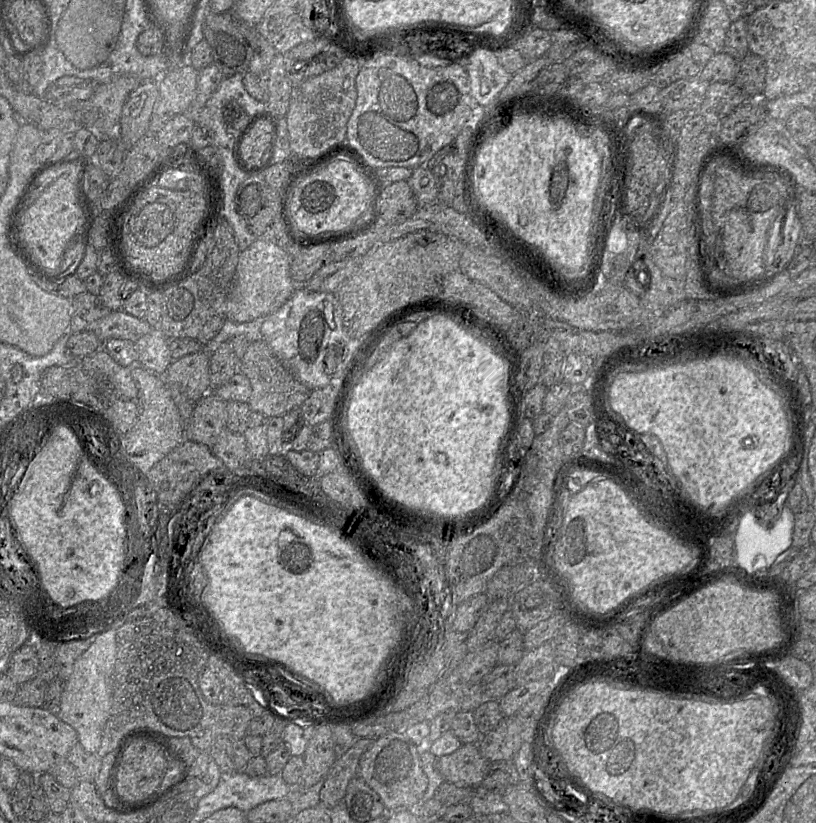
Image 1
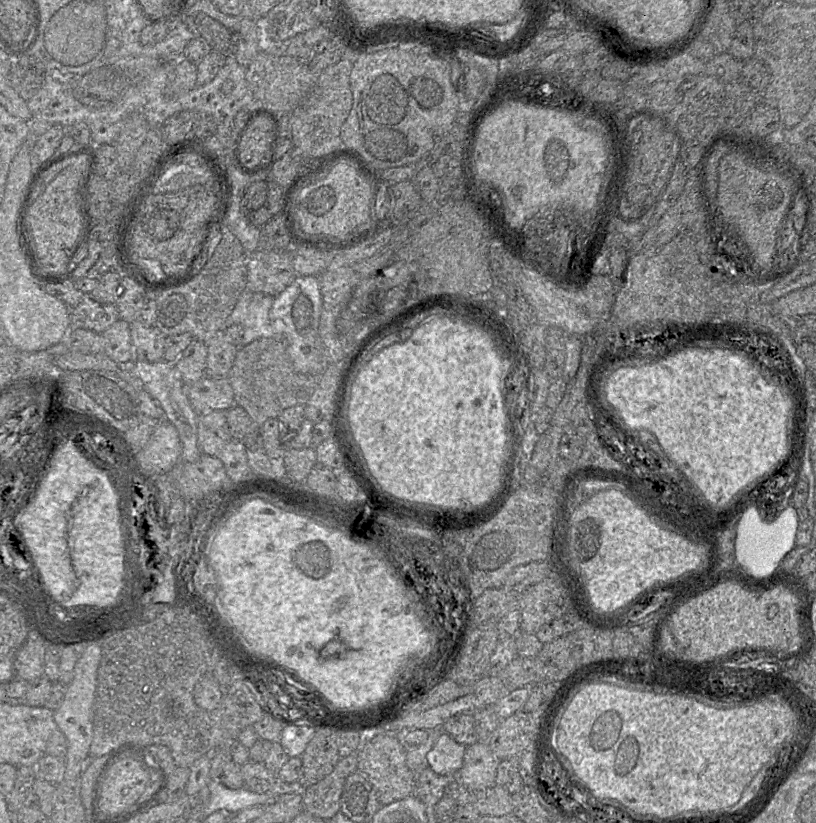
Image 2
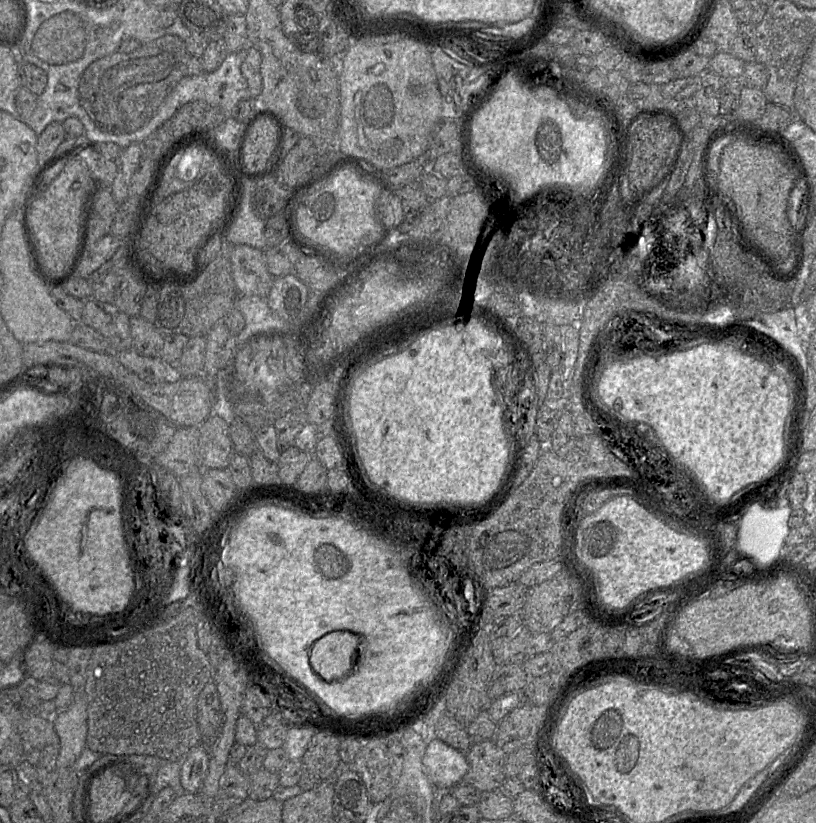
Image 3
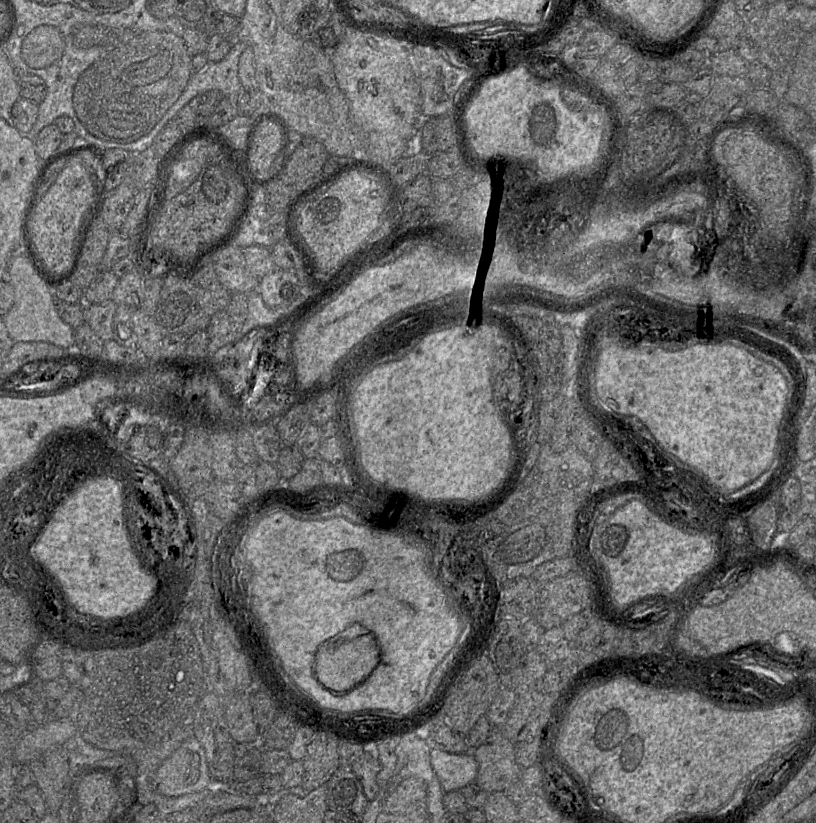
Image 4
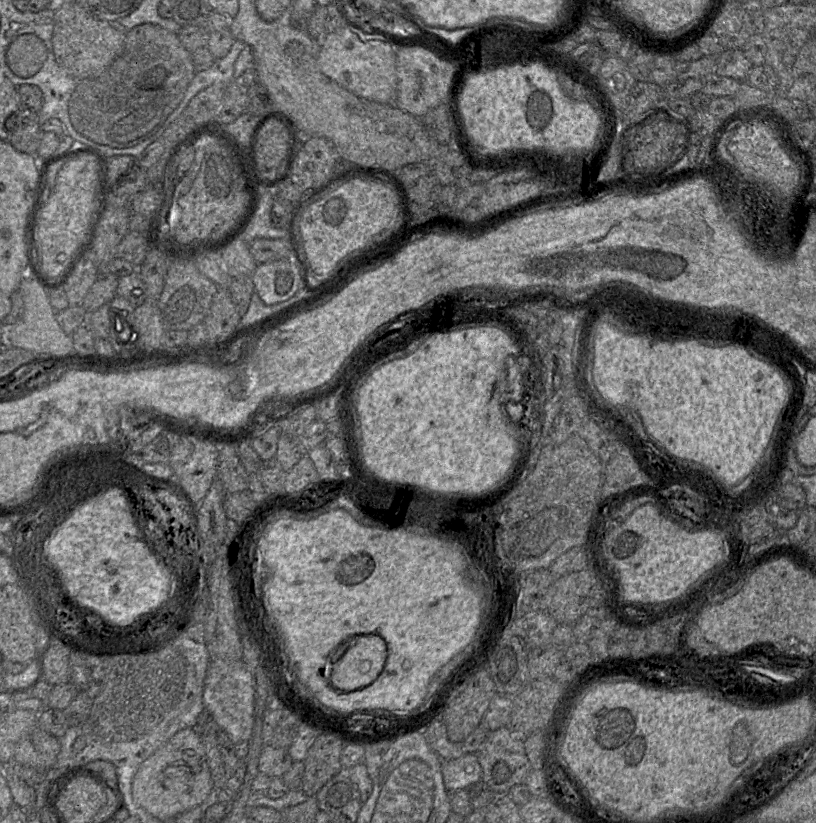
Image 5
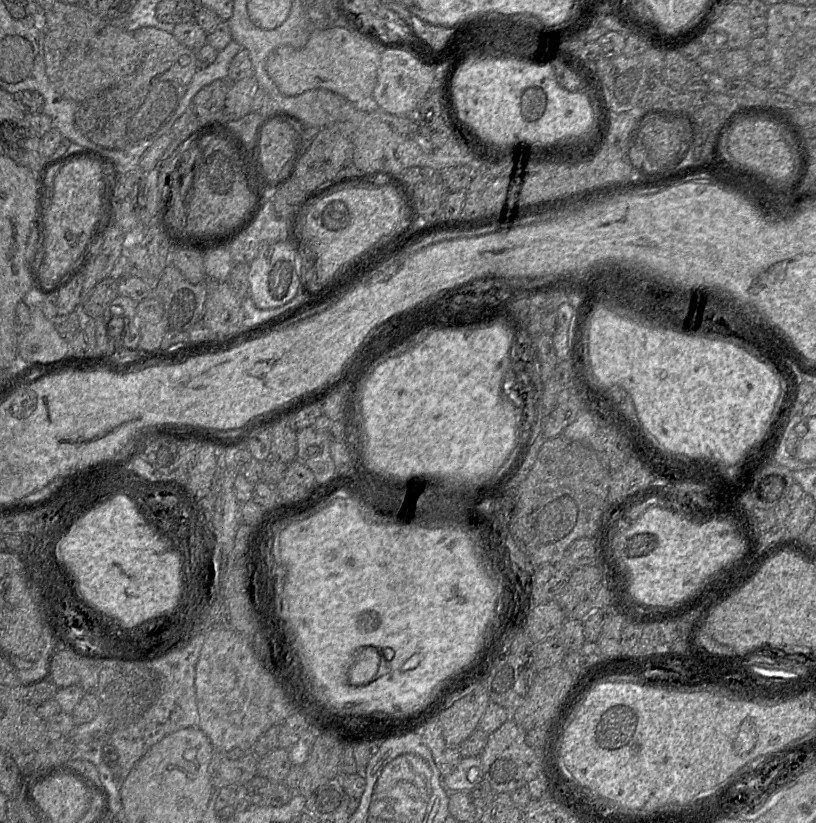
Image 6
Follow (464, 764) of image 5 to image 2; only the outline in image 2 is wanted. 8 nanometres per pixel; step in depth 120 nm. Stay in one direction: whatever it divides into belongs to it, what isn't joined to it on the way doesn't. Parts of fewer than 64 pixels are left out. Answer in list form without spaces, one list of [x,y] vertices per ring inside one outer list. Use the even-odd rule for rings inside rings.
[[[443,731],[426,754],[426,766],[437,774],[452,776],[462,767],[465,751],[465,745]]]

